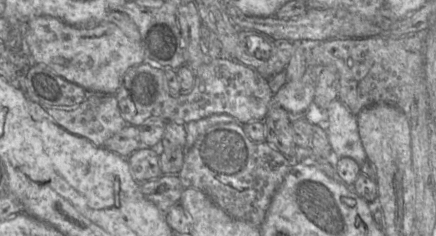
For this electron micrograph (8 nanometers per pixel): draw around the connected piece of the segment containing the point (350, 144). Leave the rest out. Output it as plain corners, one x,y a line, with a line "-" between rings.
338,98
325,111
324,130
333,152
333,159
349,157
360,166
367,160
355,115

